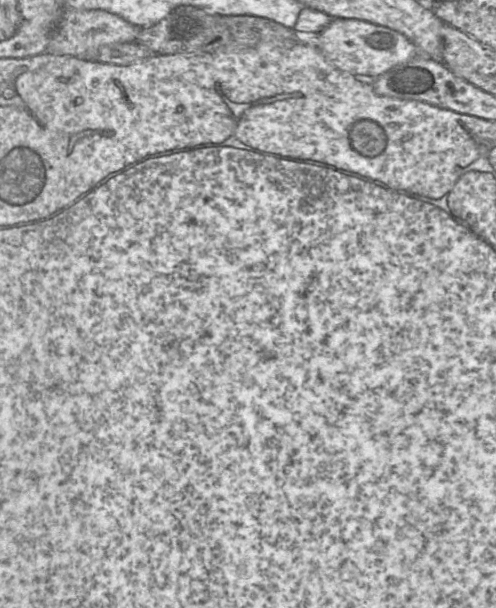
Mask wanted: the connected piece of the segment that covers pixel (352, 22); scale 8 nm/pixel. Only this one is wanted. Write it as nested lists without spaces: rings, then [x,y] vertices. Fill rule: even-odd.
[[[333,18],[315,37],[321,52],[337,67],[353,75],[381,75],[398,64],[420,57],[420,49],[405,35],[360,19]]]

